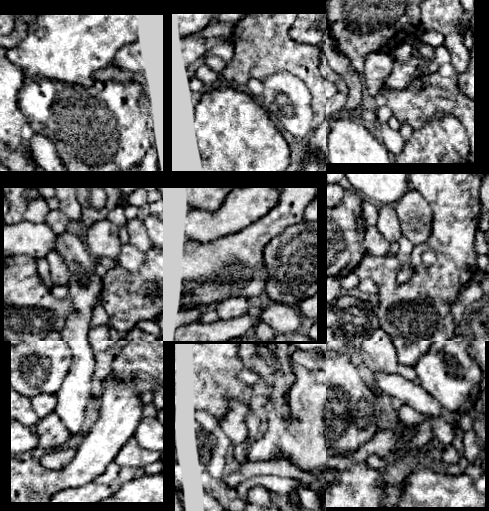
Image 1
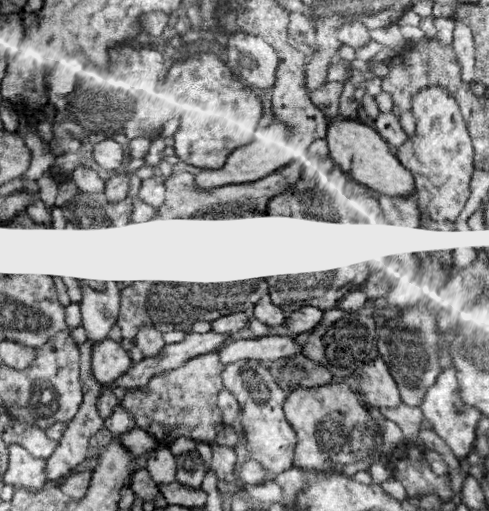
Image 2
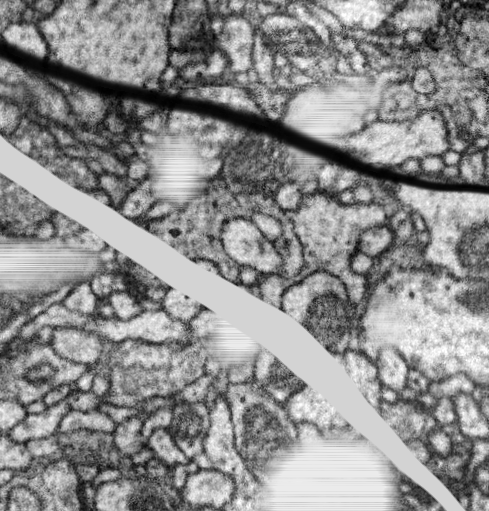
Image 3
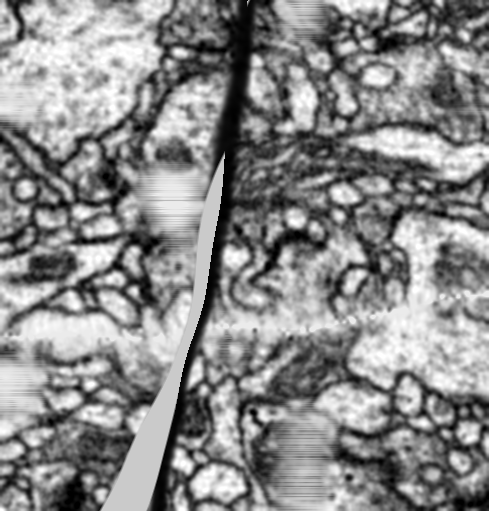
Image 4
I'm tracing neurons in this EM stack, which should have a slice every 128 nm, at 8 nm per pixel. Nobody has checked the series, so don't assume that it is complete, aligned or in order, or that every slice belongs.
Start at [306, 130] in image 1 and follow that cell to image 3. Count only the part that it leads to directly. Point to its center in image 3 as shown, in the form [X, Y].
[236, 40]

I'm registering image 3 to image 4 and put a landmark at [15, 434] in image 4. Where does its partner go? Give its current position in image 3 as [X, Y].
[20, 444]

